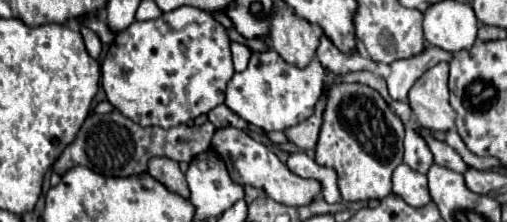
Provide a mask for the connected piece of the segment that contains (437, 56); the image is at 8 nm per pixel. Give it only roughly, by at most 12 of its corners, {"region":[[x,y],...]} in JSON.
{"region":[[429,46],[423,54],[391,64],[387,88],[407,100],[411,86],[453,54]]}

